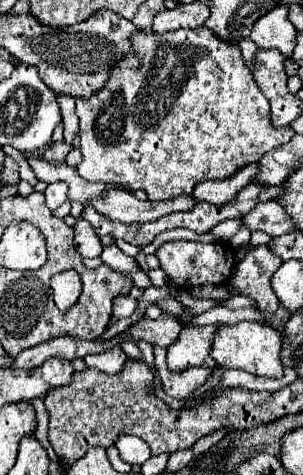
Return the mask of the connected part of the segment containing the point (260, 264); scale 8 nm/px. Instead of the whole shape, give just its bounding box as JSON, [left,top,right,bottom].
[229,244,283,316]

